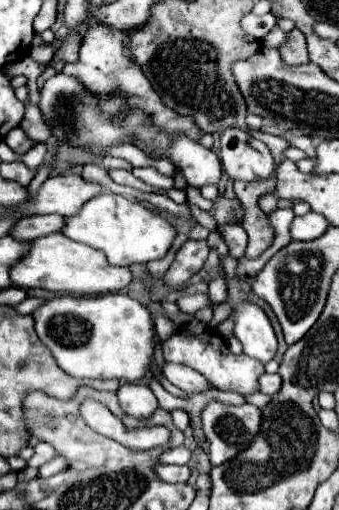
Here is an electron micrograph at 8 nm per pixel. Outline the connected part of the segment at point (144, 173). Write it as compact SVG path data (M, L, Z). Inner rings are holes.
M133 167L131 171L134 176L140 178L142 181L156 188L162 188L164 190L174 188L173 178L160 174L155 168Z

